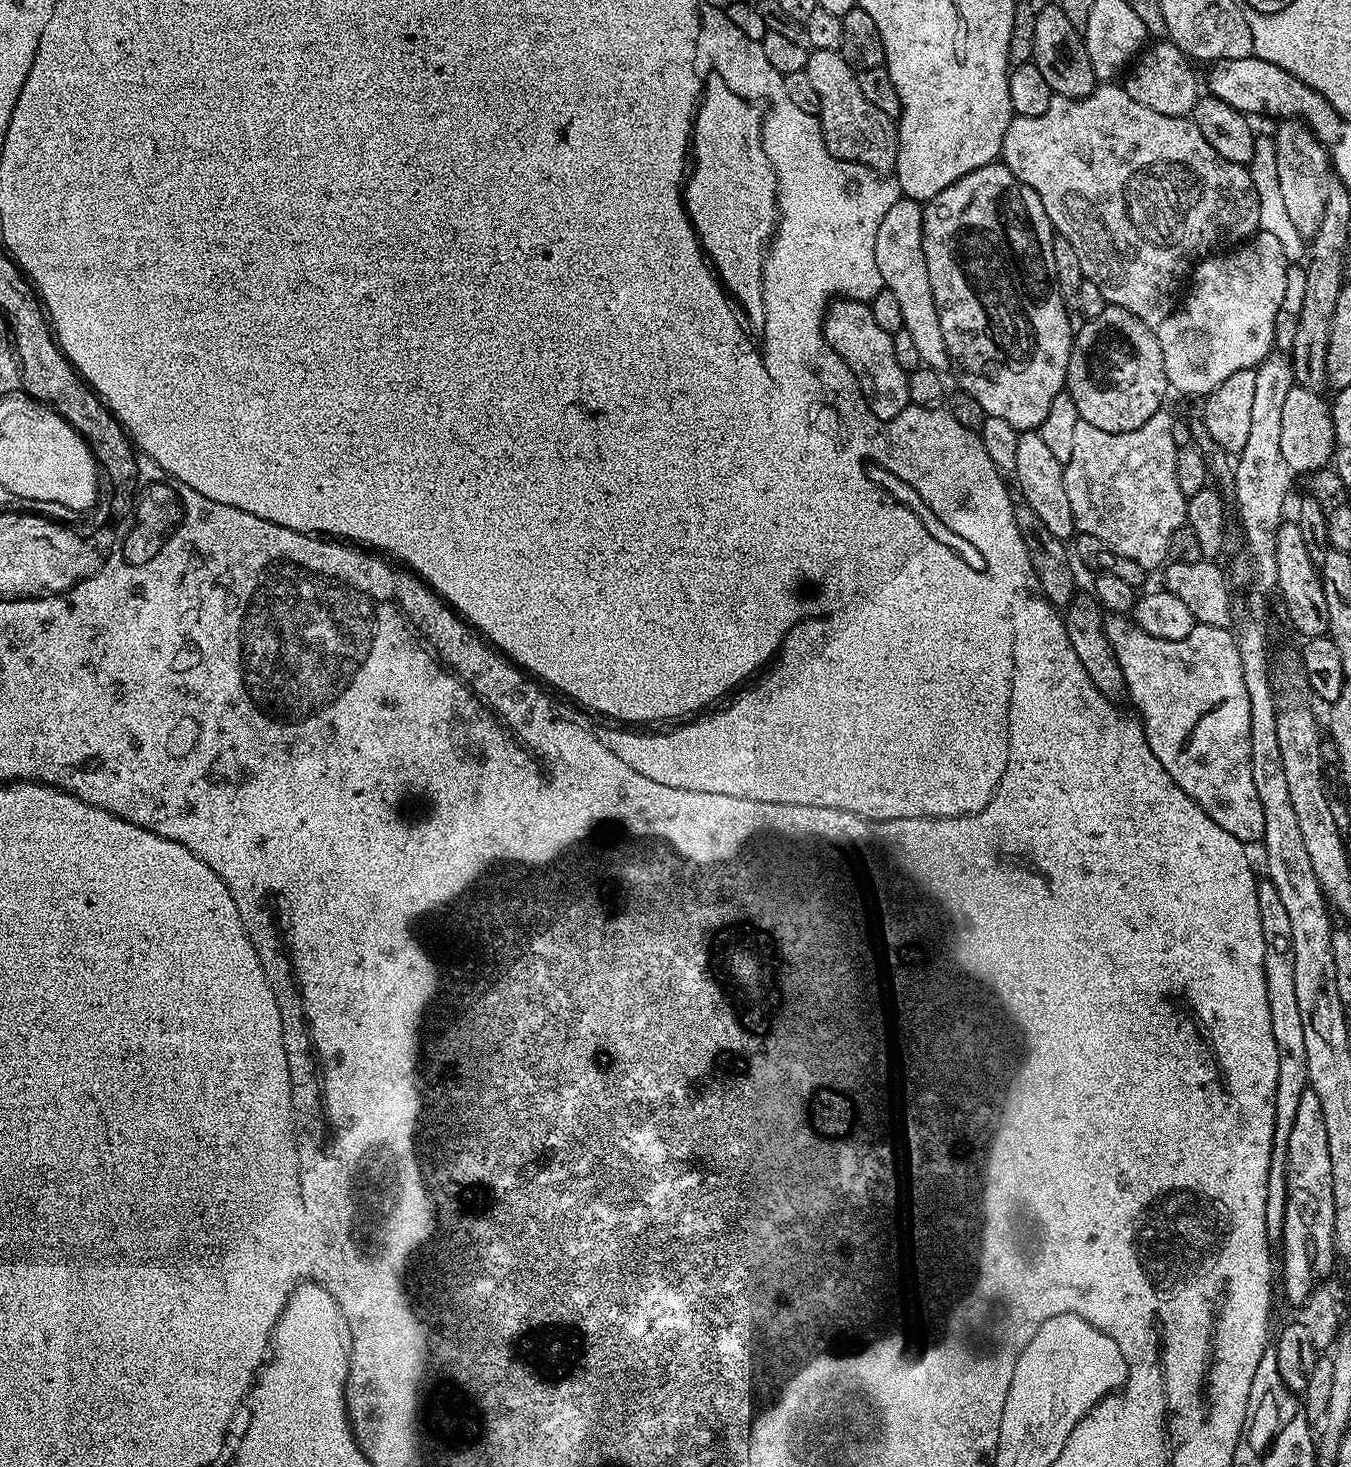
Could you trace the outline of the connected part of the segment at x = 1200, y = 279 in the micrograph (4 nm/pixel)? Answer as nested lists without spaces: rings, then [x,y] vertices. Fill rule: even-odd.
[[[1263,230],[1257,231],[1247,242],[1241,243],[1235,250],[1225,251],[1223,254],[1213,254],[1205,256],[1190,273],[1190,284],[1192,289],[1188,292],[1188,297],[1183,297],[1182,303],[1173,311],[1172,315],[1167,316],[1161,324],[1155,325],[1154,331],[1158,338],[1158,346],[1162,346],[1162,362],[1166,366],[1168,383],[1173,389],[1176,388],[1184,396],[1207,396],[1214,391],[1230,374],[1238,374],[1238,370],[1247,368],[1255,369],[1262,361],[1268,359],[1274,348],[1274,330],[1276,329],[1276,315],[1282,306],[1282,294],[1286,294],[1286,270],[1290,267],[1290,262],[1284,257],[1282,245],[1274,234],[1266,234]]]

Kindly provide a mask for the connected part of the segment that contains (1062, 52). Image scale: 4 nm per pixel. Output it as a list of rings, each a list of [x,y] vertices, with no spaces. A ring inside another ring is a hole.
[[[1052,2],[1036,12],[1034,54],[1031,63],[1038,66],[1042,78],[1046,78],[1046,86],[1050,86],[1052,93],[1057,96],[1080,100],[1098,87],[1083,35],[1074,26],[1070,26],[1070,21],[1063,14],[1059,3]]]

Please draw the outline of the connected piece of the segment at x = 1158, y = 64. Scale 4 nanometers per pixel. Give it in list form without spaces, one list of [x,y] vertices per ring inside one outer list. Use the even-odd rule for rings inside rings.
[[[1167,38],[1153,44],[1156,44],[1153,48],[1150,48],[1151,46],[1145,47],[1139,53],[1138,59],[1131,65],[1130,71],[1132,70],[1132,73],[1125,80],[1122,80],[1122,86],[1130,94],[1130,98],[1134,98],[1134,102],[1142,102],[1142,106],[1150,106],[1150,110],[1158,110],[1158,114],[1188,116],[1202,95],[1201,81],[1200,84],[1196,81],[1196,72],[1191,68],[1193,65],[1179,46]]]

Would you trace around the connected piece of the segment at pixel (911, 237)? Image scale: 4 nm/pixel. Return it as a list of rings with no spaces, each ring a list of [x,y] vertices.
[[[901,198],[886,210],[886,218],[878,225],[878,235],[874,241],[874,258],[878,258],[878,270],[884,279],[885,288],[889,288],[898,298],[902,306],[902,322],[906,331],[914,338],[915,347],[921,355],[922,365],[937,370],[949,367],[948,351],[946,350],[946,338],[942,338],[942,322],[938,322],[938,310],[934,302],[934,294],[930,290],[930,274],[926,274],[926,258],[922,250],[922,222],[924,221],[924,209],[921,201]]]

